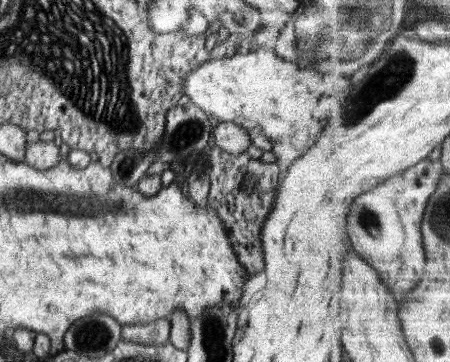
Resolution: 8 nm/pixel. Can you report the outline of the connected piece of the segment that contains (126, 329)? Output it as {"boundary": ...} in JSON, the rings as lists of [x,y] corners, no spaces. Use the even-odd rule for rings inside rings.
{"boundary":[[[159,318],[148,324],[126,324],[121,326],[121,340],[142,345],[162,345],[169,342],[170,329],[168,318]]]}

